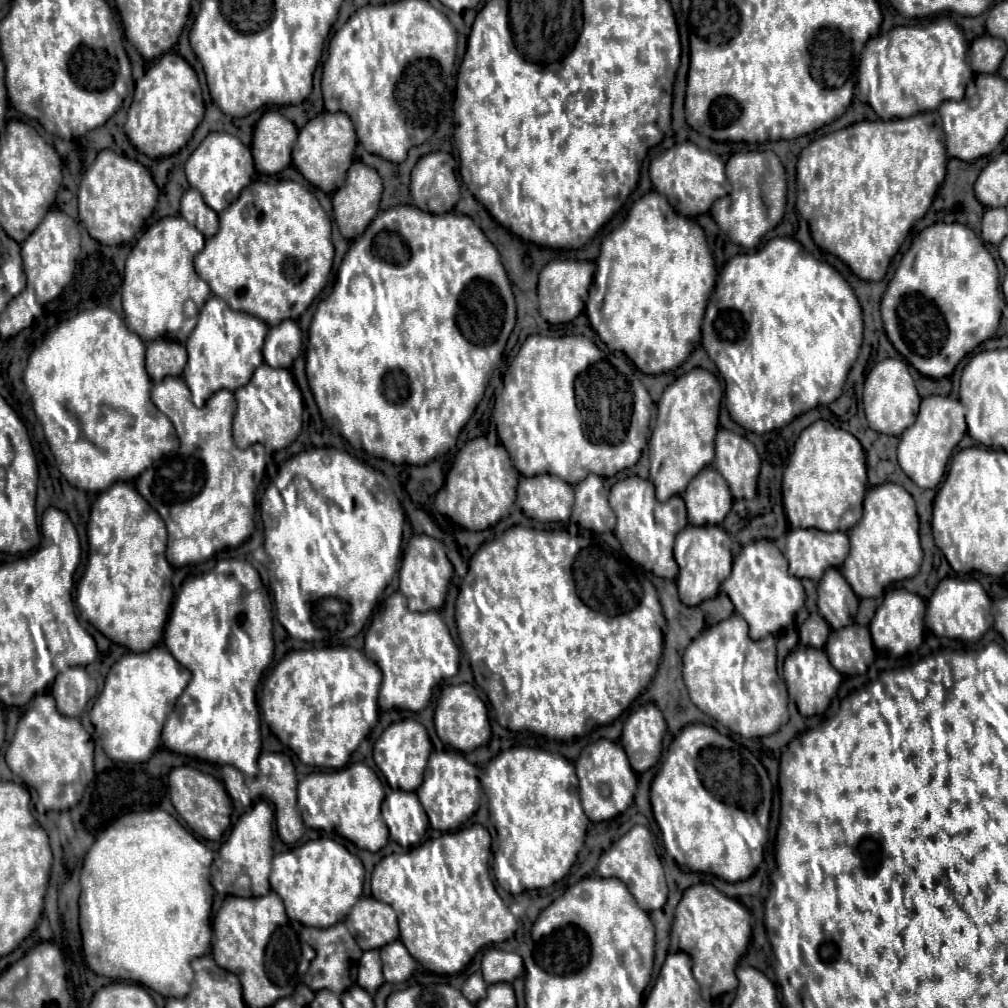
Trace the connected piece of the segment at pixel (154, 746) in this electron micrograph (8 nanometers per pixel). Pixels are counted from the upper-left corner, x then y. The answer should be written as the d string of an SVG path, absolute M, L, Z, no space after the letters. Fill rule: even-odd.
M152 647L146 653L126 653L122 659L118 659L112 669L108 671L106 683L102 693L98 695L92 711L90 711L90 721L96 729L96 735L102 741L102 749L104 753L112 759L112 761L122 761L122 763L146 763L152 753L160 747L160 736L164 727L164 721L168 717L168 713L174 709L176 699L182 695L182 691L186 689L188 681L190 681L190 671L182 665L178 665L178 661L174 661L174 657L170 655L170 651L166 647Z

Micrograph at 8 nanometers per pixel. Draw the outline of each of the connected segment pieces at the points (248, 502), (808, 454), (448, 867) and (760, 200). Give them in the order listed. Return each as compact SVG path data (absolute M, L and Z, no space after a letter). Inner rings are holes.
M166 377L160 383L152 385L154 405L174 423L178 437L182 439L182 449L178 451L178 473L142 473L136 479L138 493L160 513L168 527L168 551L166 557L172 567L182 567L190 563L202 563L222 550L233 549L242 545L254 531L254 511L256 511L255 493L266 475L266 466L270 459L263 445L252 445L246 451L240 451L232 439L232 417L236 413L234 393L220 389L198 409L190 401L190 391L180 377Z
M818 419L796 439L782 477L783 506L790 527L848 531L862 517L866 483L866 455L860 441L830 421Z
M470 825L454 833L442 833L438 839L428 839L404 853L384 857L372 871L372 896L392 905L400 923L400 941L410 955L428 971L438 975L456 975L462 971L478 949L490 943L502 943L516 933L516 919L494 889L488 871L490 833L484 825Z
M747 151L732 154L725 165L728 181L732 181L732 199L730 195L716 201L710 209L718 227L728 235L732 243L744 248L757 247L762 235L774 229L784 217L786 207L786 173L780 159L772 151ZM742 199L742 201L738 201ZM742 221L742 223L738 223ZM752 241L752 243L750 243Z

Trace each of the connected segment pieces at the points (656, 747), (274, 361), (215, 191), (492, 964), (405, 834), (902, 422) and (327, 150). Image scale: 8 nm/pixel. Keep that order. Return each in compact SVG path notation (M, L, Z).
M646 703L624 723L620 745L626 749L630 767L636 773L648 771L662 753L662 739L666 733L666 721L654 703Z
M282 321L270 329L264 343L264 361L270 367L290 369L302 347L302 333L296 321Z
M216 131L210 133L198 149L188 157L186 161L186 179L192 189L198 189L206 201L216 213L232 205L244 187L248 187L254 179L254 161L250 147L246 147L238 137L226 133L226 131Z
M488 949L482 957L482 975L486 983L512 983L516 977L524 975L522 957L500 949Z
M390 790L382 805L382 817L390 829L390 839L402 847L416 845L428 829L428 817L416 793Z
M884 359L868 373L864 383L864 411L870 429L874 429L876 433L898 437L904 433L904 429L914 425L914 417L918 415L918 409L920 409L920 395L916 391L906 361Z
M324 111L314 119L310 119L300 129L292 153L292 163L298 167L298 171L304 175L306 181L310 181L314 187L330 195L344 183L346 171L354 161L354 149L356 149L356 131L350 117L346 117L346 113Z

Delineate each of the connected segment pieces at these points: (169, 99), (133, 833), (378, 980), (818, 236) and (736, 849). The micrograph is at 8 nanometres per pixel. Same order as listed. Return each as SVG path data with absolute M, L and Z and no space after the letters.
M166 53L136 81L134 101L128 109L124 131L132 145L144 155L158 159L178 153L192 137L204 117L204 101L194 69L176 53Z
M162 809L134 811L108 825L92 843L80 871L80 931L88 967L110 979L150 987L162 997L186 997L194 975L190 961L204 955L212 939L212 859L214 853Z
M364 951L360 959L358 985L366 989L370 995L374 995L382 983L384 983L384 975L382 975L382 961L378 951Z
M936 111L918 113L908 119L860 121L828 133L802 149L796 177L796 209L808 221L814 243L842 259L864 281L880 281L888 265L918 219L924 217L946 175L946 147L942 121Z
M702 723L686 725L678 733L678 737L668 747L658 775L652 781L652 811L662 831L666 853L670 853L680 867L696 873L716 875L728 883L738 883L750 879L764 857L770 801L766 799L758 811L748 813L740 807L718 801L710 791L706 791L696 771L696 759L708 745L730 747L734 743L732 739L714 731L714 727Z

